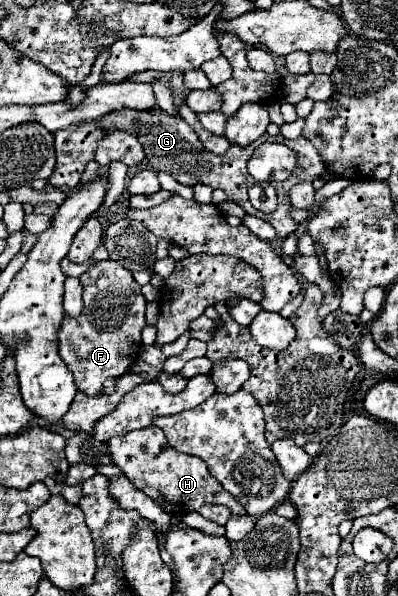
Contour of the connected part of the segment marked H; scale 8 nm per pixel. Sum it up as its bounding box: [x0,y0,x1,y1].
[109,425,247,515]

